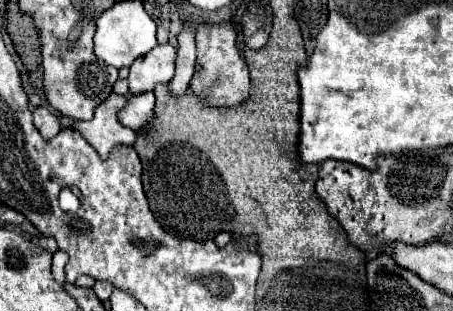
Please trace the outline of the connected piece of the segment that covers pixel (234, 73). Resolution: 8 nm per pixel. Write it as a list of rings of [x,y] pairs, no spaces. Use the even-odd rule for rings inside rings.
[[[224,21],[220,25],[200,25],[196,33],[196,47],[198,47],[198,59],[196,59],[196,73],[190,81],[190,89],[196,95],[206,97],[208,103],[216,107],[242,103],[248,95],[250,77],[248,77],[248,67],[236,47],[236,31],[232,29],[232,23]]]

